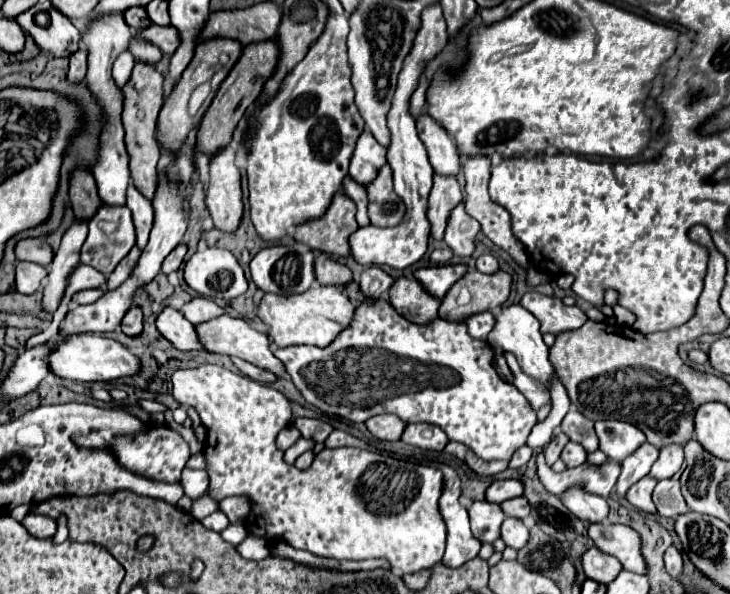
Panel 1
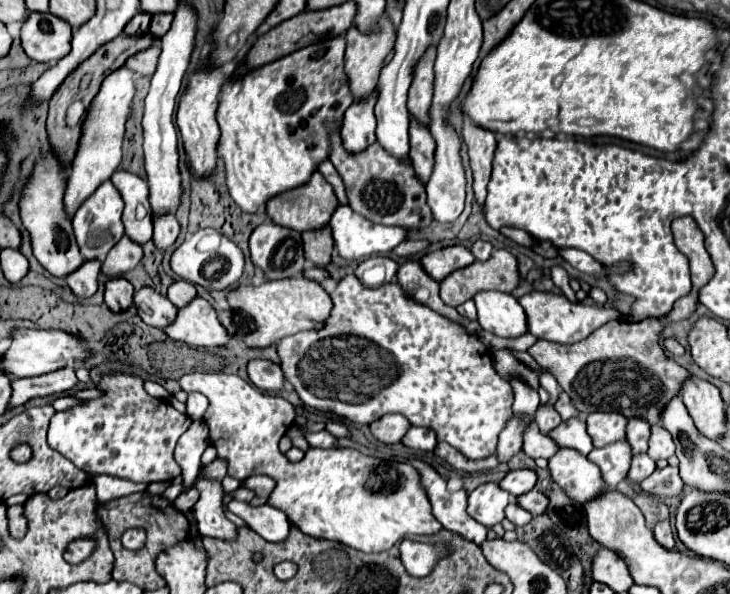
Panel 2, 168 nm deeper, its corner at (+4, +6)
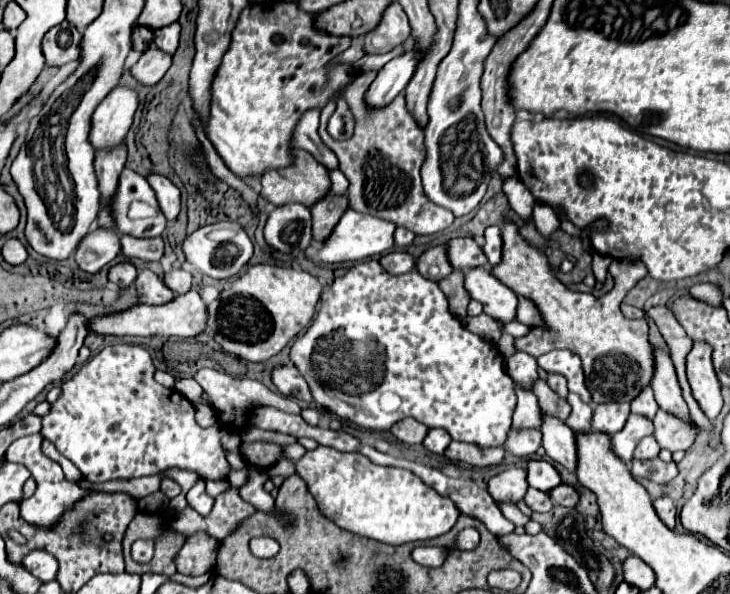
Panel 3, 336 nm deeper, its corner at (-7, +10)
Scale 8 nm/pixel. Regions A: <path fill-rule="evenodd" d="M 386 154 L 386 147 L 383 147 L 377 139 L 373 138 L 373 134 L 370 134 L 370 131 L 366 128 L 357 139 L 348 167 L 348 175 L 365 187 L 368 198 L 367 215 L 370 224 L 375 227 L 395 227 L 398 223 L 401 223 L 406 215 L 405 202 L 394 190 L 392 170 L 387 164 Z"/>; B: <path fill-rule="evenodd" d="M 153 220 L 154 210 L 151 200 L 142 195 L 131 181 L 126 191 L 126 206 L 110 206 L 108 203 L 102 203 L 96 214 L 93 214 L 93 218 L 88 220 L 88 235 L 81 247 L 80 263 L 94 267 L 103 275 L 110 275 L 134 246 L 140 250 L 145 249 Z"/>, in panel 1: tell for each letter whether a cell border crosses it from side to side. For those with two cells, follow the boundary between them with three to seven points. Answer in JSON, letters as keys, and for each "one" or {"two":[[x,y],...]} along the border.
{"A":{"two":[[386,164],[377,171],[374,178],[364,185]]},"B":{"two":[[126,205],[131,213],[136,245]]}}

